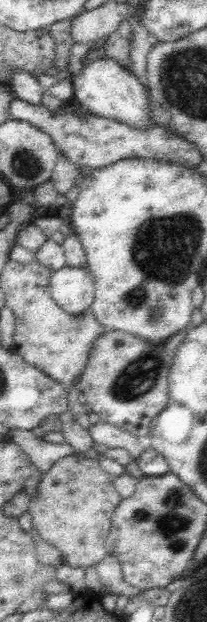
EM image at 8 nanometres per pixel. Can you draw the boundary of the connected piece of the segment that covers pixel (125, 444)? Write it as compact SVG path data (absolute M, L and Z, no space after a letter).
M97 422L90 423L87 429L92 440L107 447L107 449L121 448L129 452L134 461L141 456L142 452L152 447L150 436L138 438L129 432L116 428L112 424Z

